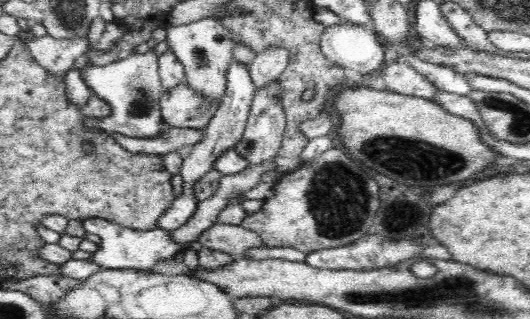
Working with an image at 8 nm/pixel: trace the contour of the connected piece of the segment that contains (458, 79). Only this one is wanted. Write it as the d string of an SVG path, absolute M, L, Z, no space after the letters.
M407 51L398 58L398 62L410 64L421 74L424 74L424 77L428 78L428 80L432 80L440 91L466 96L473 90L472 84L466 79L466 75L458 73L452 68L422 61L410 51Z

